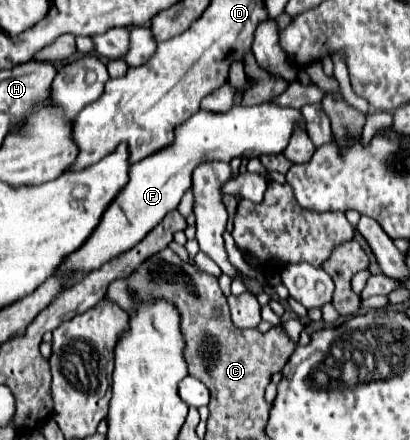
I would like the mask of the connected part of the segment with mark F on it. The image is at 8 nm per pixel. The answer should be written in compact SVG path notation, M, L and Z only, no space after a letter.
M262 103L252 107L234 105L226 113L198 111L184 123L176 125L174 141L170 145L158 149L156 153L148 155L148 159L142 159L140 163L134 163L130 167L130 179L124 191L120 191L112 205L108 205L100 219L100 225L96 227L96 231L92 231L92 237L86 239L84 247L68 255L68 259L64 259L54 271L54 277L60 277L68 285L72 285L76 279L102 267L102 263L108 263L108 259L114 259L116 255L132 249L134 243L138 243L152 227L156 227L156 223L160 223L160 219L168 211L178 207L182 195L192 185L192 171L198 165L206 161L228 163L234 157L252 159L262 153L282 153L292 135L294 121L302 123L302 115L298 109Z

